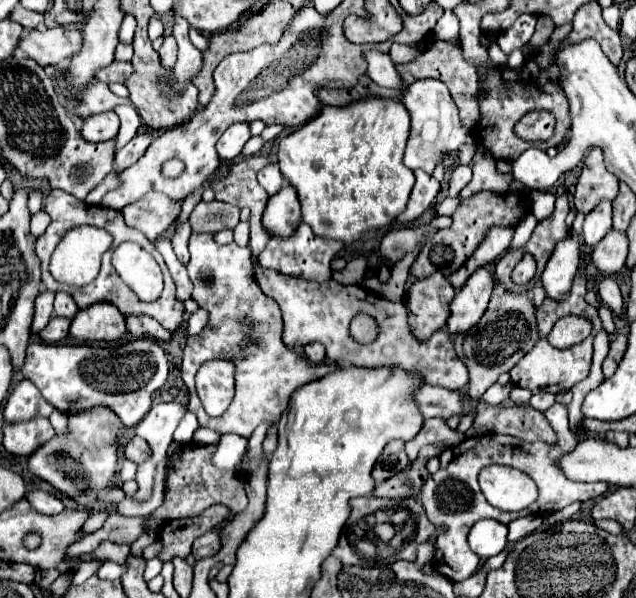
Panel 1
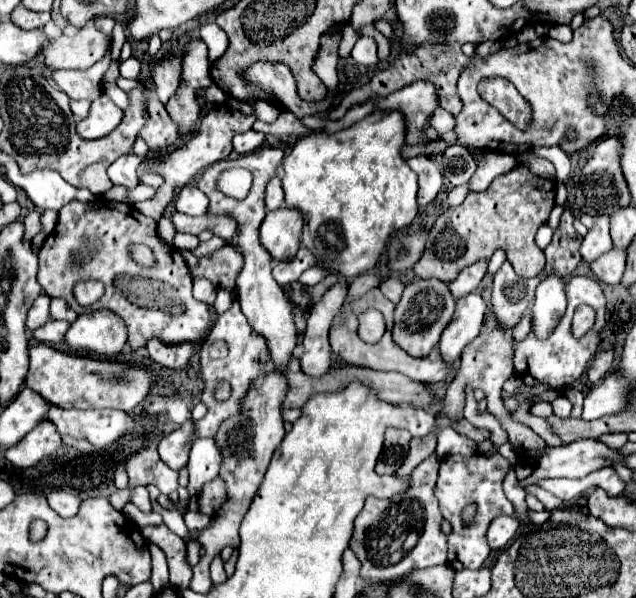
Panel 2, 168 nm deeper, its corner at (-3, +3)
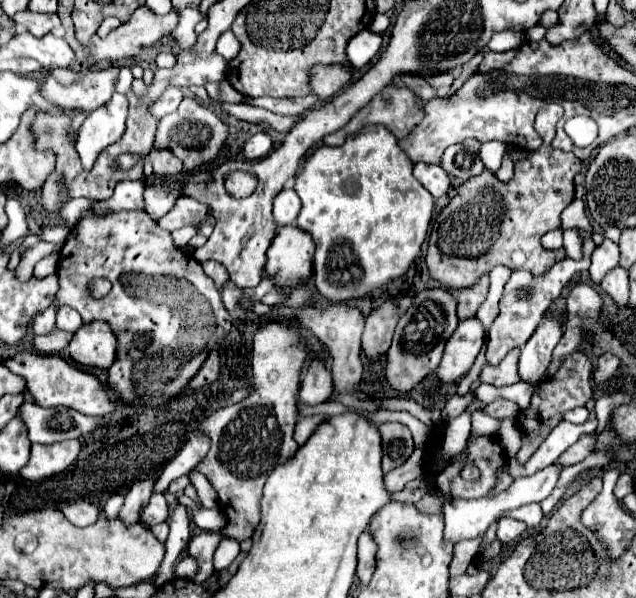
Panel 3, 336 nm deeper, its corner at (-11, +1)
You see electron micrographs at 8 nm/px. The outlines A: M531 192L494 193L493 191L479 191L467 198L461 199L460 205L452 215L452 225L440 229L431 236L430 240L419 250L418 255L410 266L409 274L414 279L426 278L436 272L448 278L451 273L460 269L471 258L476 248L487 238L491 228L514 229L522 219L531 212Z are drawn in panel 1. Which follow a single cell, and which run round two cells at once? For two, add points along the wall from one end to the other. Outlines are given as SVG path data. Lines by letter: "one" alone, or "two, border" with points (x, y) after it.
A: one

